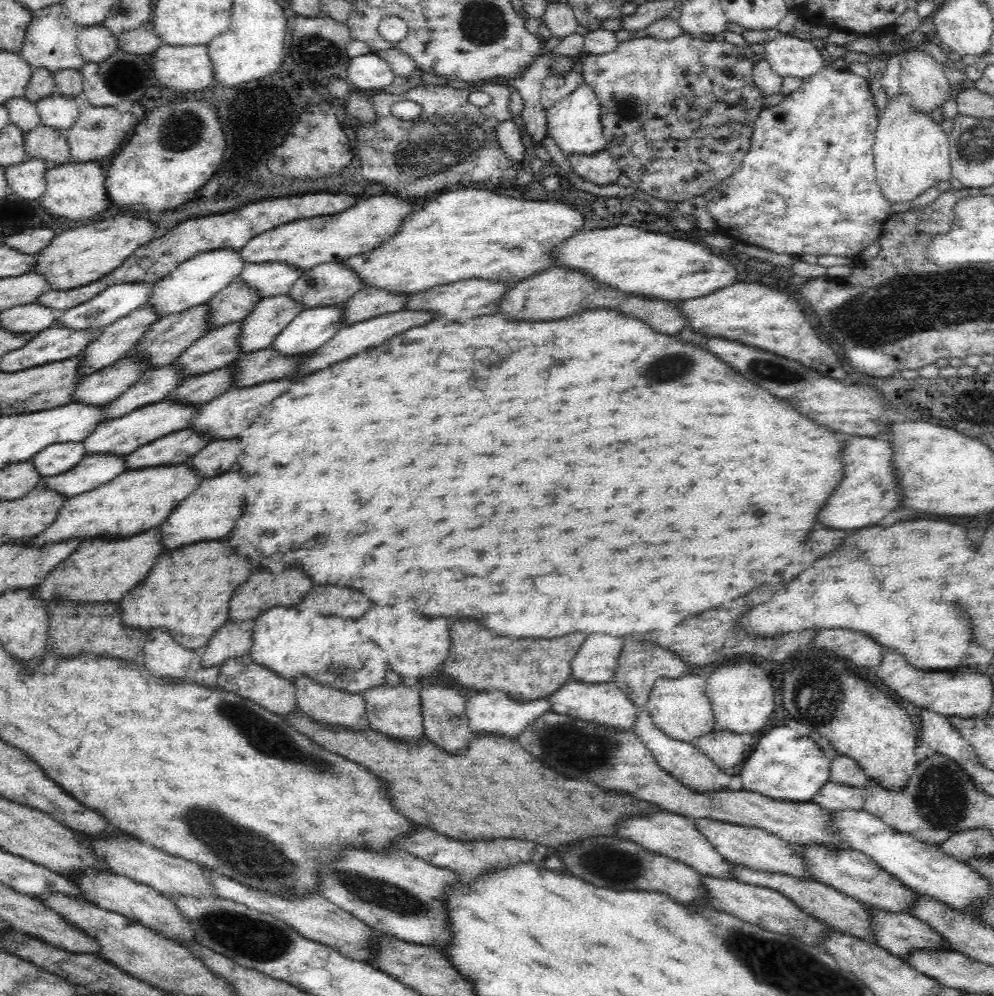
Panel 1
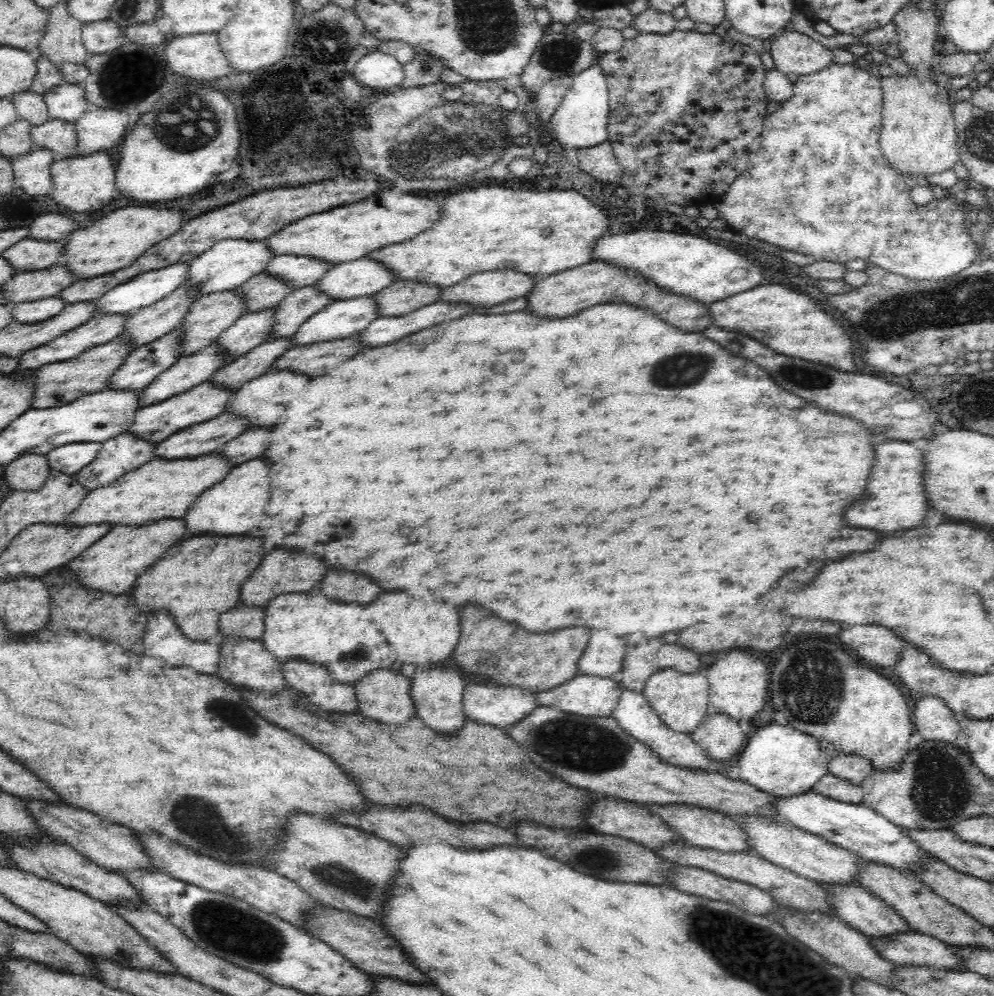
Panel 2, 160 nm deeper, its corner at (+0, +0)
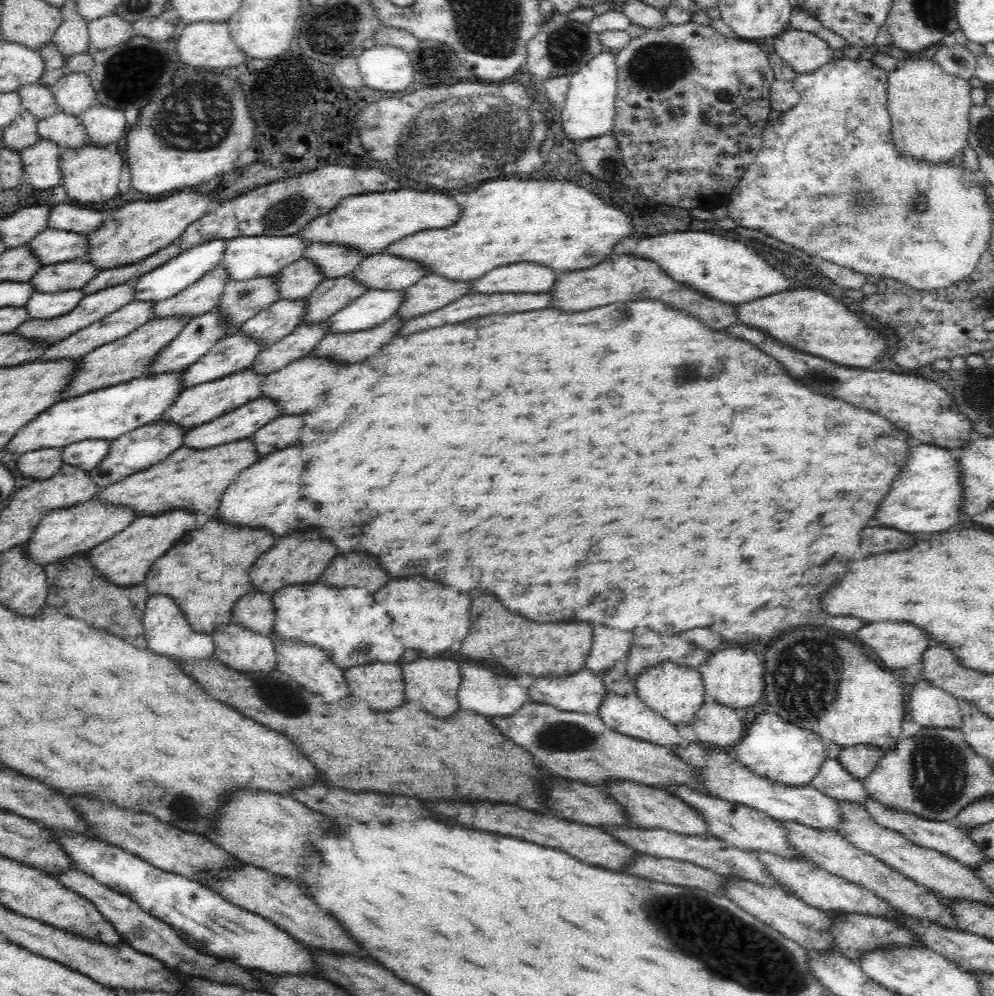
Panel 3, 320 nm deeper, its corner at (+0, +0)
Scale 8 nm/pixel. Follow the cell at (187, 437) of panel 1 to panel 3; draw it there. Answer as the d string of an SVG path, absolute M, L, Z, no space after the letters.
M262 395L232 412L193 427L185 436L184 446L204 450L204 448L249 438L282 414L281 406L275 400Z

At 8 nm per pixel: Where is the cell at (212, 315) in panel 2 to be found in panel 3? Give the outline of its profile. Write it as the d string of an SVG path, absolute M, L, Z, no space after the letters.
M277 275L228 282L217 306L231 324L227 336L240 331L244 322L280 299Z

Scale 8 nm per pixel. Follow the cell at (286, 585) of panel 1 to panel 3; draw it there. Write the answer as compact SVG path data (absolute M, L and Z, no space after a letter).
M301 529L298 532L296 530L288 534L286 538L276 538L276 544L256 560L250 572L250 581L253 587L272 594L284 586L316 583L335 557L336 546L330 544L326 538L317 536L317 532L309 532L309 530L305 532Z

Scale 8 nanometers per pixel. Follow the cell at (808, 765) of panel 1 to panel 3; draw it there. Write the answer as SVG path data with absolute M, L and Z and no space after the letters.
M762 714L746 728L744 736L735 745L734 757L758 776L792 786L810 784L827 758L825 742L812 730L784 724L776 714Z

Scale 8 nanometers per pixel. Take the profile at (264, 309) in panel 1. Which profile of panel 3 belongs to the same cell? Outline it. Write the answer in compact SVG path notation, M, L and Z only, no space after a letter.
M351 274L322 281L308 296L306 322L326 321L340 309L354 302L372 288L358 282Z

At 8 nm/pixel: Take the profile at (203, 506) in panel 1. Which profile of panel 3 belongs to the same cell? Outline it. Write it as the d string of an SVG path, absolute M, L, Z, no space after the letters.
M288 446L274 454L268 454L252 468L243 470L234 482L224 491L218 508L218 518L224 522L234 522L242 526L262 526L274 532L276 536L284 537L288 530L298 530L298 514L296 502L300 500L302 490L302 474L304 474L304 458L302 450Z

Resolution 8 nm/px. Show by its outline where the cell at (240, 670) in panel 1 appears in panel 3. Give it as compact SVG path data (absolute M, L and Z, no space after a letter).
M220 624L210 632L215 656L230 668L263 670L275 668L276 653L272 638L256 633L243 624Z

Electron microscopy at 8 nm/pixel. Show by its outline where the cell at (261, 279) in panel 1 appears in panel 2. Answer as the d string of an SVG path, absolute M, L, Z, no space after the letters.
M299 254L276 255L268 264L265 272L284 278L297 289L316 285L317 282L334 266L315 256Z

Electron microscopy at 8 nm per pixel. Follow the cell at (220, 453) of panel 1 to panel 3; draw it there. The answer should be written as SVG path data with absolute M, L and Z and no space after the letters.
M288 414L276 417L272 422L257 430L252 436L258 454L270 454L274 450L282 450L298 440L298 434L304 426L302 416Z

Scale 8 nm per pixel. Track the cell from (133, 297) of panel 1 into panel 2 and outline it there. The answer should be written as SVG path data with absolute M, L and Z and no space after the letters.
M178 262L163 269L139 274L131 281L104 293L97 301L97 314L127 314L166 298L187 282L189 262Z

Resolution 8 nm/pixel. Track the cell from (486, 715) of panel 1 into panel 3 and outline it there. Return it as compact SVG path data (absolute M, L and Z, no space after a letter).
M467 660L458 664L461 684L456 690L458 704L461 708L478 713L480 716L510 716L514 710L530 700L527 690L515 679L496 676L492 670L482 663Z

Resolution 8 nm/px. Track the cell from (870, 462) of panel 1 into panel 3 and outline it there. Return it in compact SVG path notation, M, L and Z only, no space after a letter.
M923 444L918 447L912 447L911 453L903 466L903 469L898 473L898 476L895 478L896 482L892 484L892 490L890 494L884 498L884 502L880 504L878 512L876 512L876 520L880 520L880 524L884 526L890 526L890 528L898 528L902 532L946 532L950 528L956 528L960 524L960 504L963 504L963 484L960 482L962 478L961 466L959 465L959 458L956 458L948 451L948 449L940 448L939 446L932 446Z

